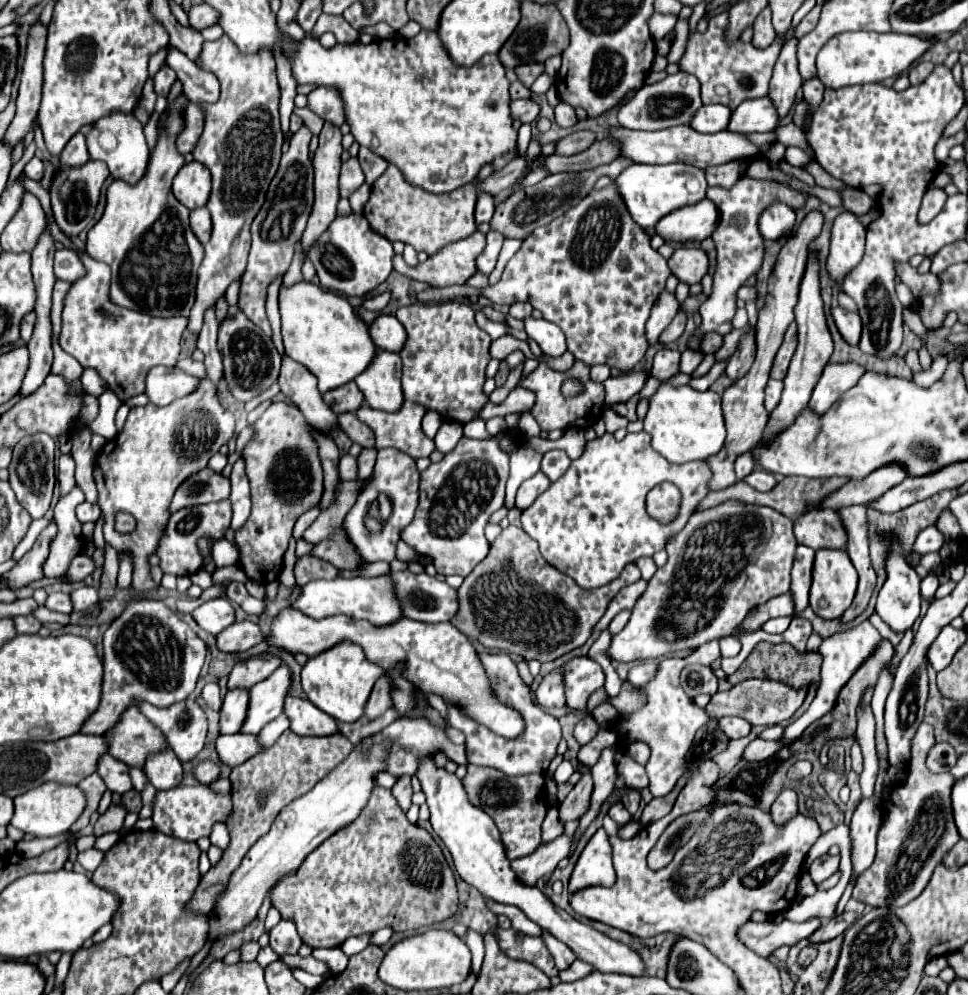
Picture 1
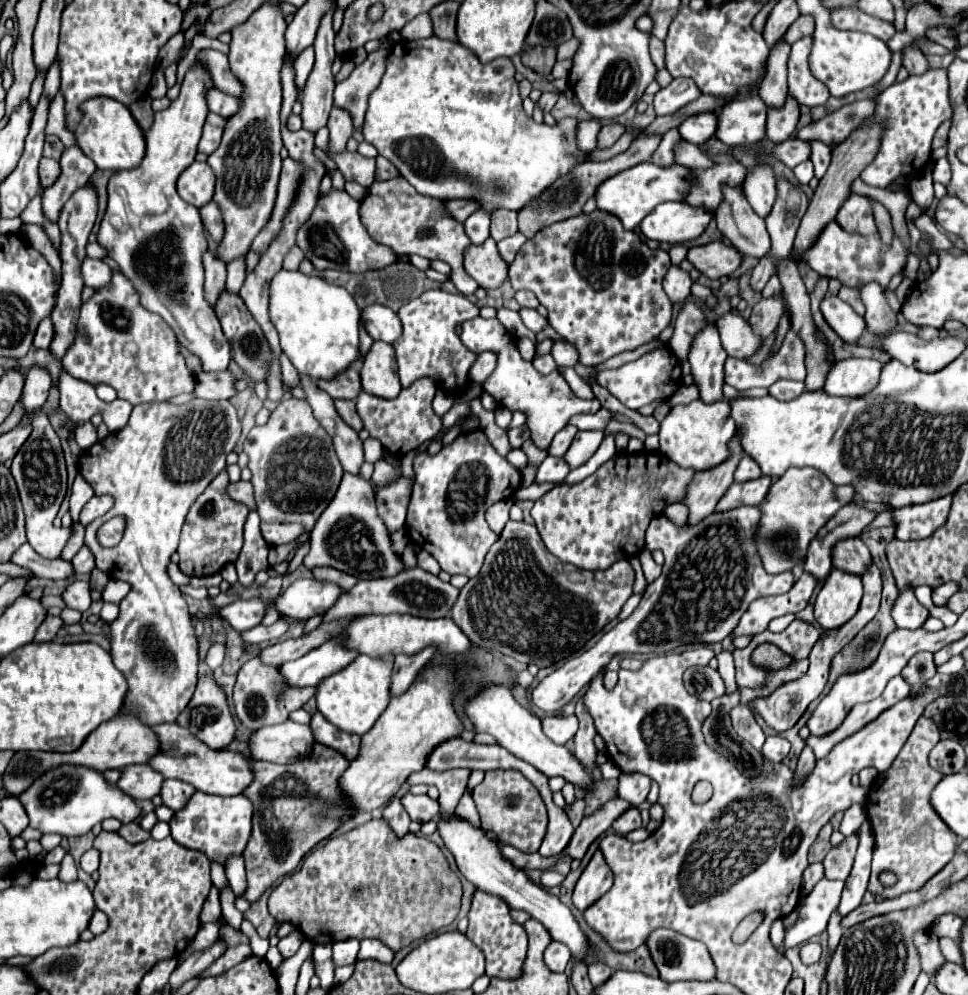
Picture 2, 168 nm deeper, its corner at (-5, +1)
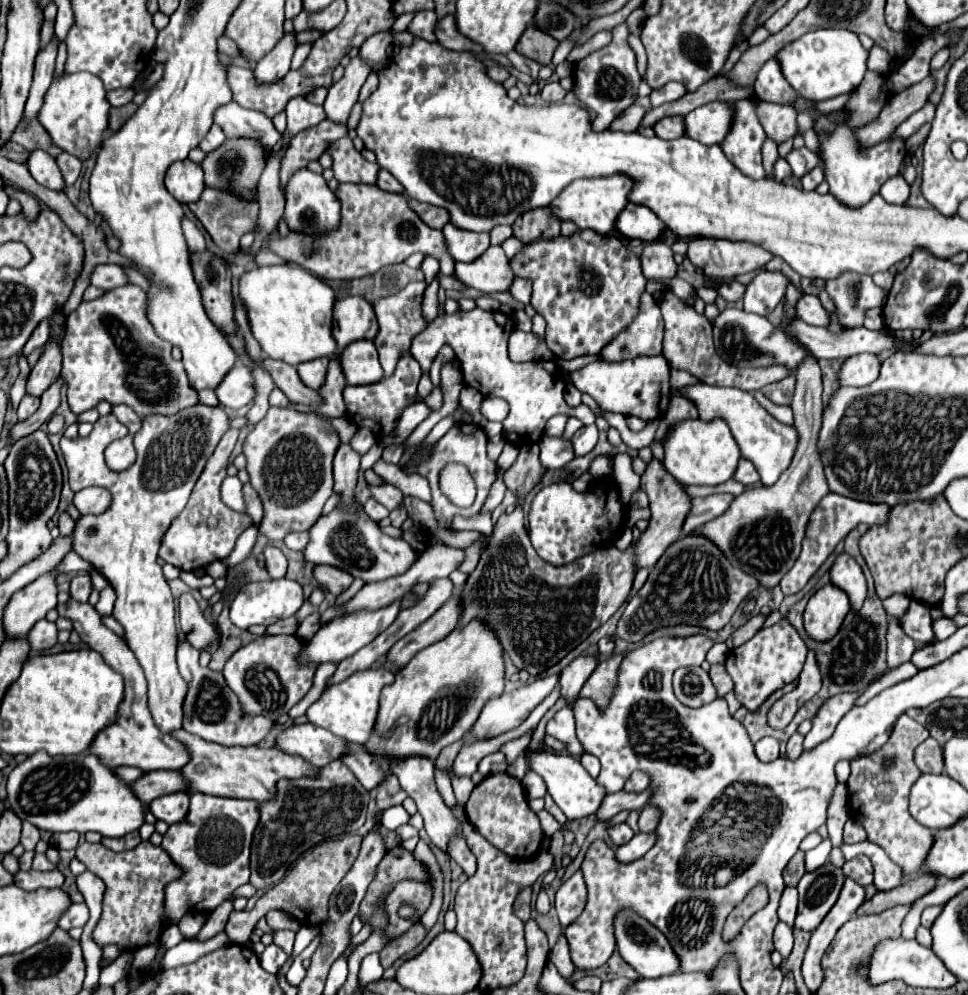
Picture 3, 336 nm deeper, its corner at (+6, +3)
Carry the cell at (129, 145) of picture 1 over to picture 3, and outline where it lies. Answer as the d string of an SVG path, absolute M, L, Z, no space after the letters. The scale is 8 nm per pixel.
M88 71L62 73L52 79L38 113L38 121L62 151L68 151L78 159L88 159L96 149L100 149L102 135L108 129L108 111L110 105L106 101L106 91L96 75Z

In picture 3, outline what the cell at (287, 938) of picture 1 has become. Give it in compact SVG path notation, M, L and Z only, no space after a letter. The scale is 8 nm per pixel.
M268 945L266 949L264 949L264 953L260 955L260 963L262 963L262 967L268 971L268 973L272 973L272 975L276 975L280 969L282 969L282 965L286 963L286 959L288 959L288 955L278 947L278 945Z

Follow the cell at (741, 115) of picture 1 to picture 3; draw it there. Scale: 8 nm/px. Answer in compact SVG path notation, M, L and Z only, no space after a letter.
M708 103L692 113L684 115L684 131L688 137L704 143L718 145L724 141L732 123L732 105L730 103Z

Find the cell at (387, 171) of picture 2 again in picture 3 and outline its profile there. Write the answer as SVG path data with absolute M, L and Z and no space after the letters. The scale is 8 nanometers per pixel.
M380 169L380 173L378 173L378 183L376 183L380 189L384 189L384 191L392 191L392 193L404 193L404 187L392 177L392 173L388 173L388 171L384 171L384 169Z

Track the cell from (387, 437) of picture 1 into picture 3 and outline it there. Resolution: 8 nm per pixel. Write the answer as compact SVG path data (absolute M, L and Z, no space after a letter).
M404 353L404 357L400 357L392 377L382 377L380 381L372 383L372 385L360 385L360 387L344 387L344 401L348 407L348 417L358 425L358 427L370 427L374 431L374 435L378 439L390 435L394 431L394 427L398 425L398 419L402 415L402 411L414 403L414 395L416 395L416 385L420 381L420 365L418 361L410 355Z

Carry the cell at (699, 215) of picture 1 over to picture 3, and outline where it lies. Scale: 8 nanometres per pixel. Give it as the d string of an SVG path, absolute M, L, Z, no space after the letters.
M628 203L626 209L620 211L620 217L616 217L614 229L620 237L640 239L644 243L656 241L660 233L666 231L664 223L652 213L652 209L644 205L632 205L632 203Z

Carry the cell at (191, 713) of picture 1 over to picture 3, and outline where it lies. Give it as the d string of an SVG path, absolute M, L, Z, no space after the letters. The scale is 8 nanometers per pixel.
M178 641L176 659L180 675L184 677L184 681L188 681L188 695L184 701L184 729L188 733L224 747L252 747L266 739L274 721L264 715L246 715L244 709L240 709L238 697L232 693L232 689L228 689L222 673L198 665L198 649L194 649L188 641Z

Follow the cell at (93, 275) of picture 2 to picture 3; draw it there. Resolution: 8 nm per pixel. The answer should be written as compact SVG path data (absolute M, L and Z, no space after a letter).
M98 265L92 273L92 285L100 289L116 289L120 285L128 285L128 273L118 265Z

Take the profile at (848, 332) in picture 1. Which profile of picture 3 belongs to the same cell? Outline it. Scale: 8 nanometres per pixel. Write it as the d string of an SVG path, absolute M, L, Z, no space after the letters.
M802 295L796 303L796 317L802 319L808 325L818 325L818 327L826 327L830 321L828 311L820 305L816 295Z

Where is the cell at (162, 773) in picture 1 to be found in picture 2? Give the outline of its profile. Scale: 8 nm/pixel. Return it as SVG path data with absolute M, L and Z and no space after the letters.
M165 779L161 787L161 799L173 811L179 811L193 793L195 793L195 787L183 783L181 779Z

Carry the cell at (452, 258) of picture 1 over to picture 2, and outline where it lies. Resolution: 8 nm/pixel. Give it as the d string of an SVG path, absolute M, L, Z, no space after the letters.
M491 237L479 247L469 245L467 251L463 251L463 269L483 289L497 289L507 277L507 265L499 257L497 245Z

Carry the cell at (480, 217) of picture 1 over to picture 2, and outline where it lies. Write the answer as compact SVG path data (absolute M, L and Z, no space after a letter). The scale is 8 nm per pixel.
M475 211L471 217L465 221L465 231L471 243L479 245L489 237L489 215L487 211Z

